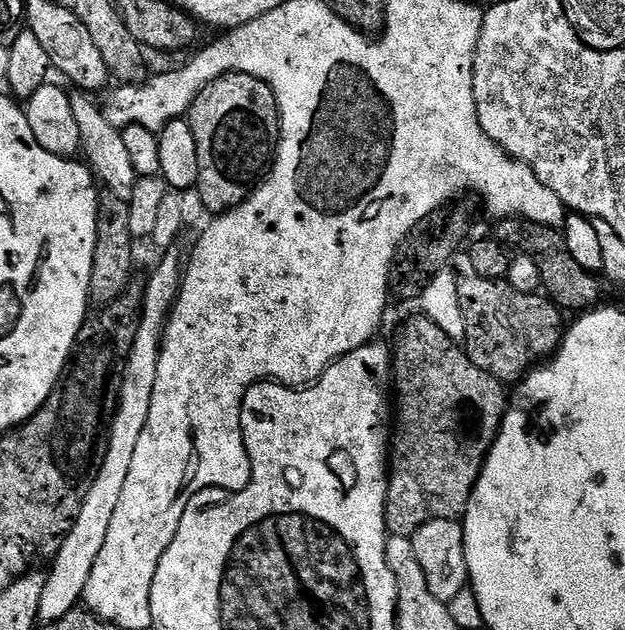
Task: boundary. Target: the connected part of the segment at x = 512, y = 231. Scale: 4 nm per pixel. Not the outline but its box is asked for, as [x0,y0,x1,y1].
[494,218,605,312]

